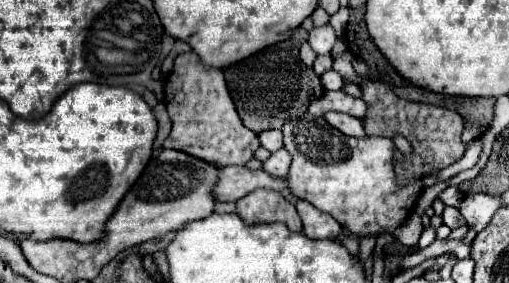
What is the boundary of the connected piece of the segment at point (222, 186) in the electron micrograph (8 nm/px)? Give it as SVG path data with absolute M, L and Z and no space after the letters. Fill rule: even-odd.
M225 166L215 186L215 198L219 198L219 202L237 202L247 192L253 192L257 188L281 190L287 186L289 184L285 178L271 176L263 170L251 170L247 166Z

